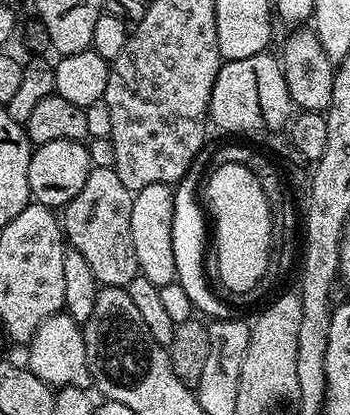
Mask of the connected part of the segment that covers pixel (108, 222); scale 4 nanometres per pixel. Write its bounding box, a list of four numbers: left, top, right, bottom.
[60,166,138,287]

